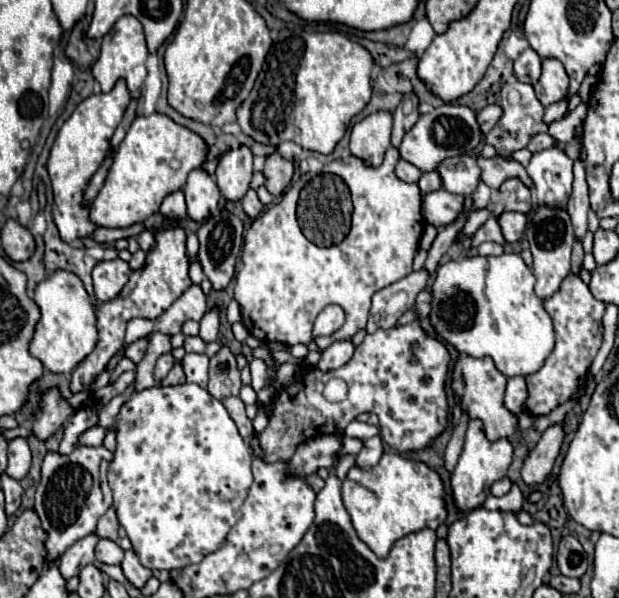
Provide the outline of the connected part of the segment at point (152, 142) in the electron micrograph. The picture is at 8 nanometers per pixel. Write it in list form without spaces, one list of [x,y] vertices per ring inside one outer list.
[[[166,114],[136,116],[114,154],[104,186],[90,206],[90,220],[104,228],[126,228],[148,220],[158,212],[164,196],[180,190],[188,172],[202,166],[204,156],[206,142],[196,132],[176,124]]]

